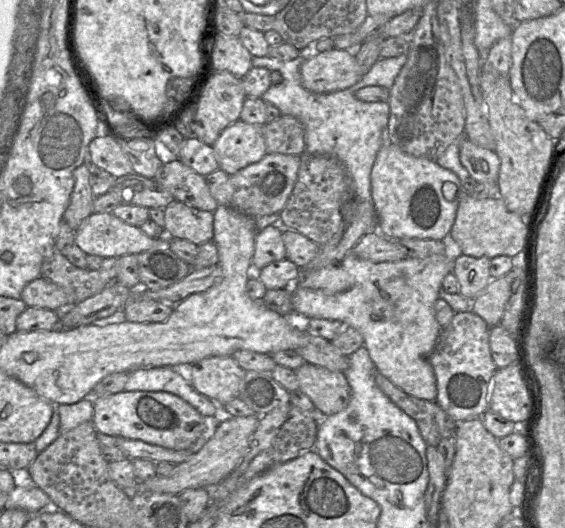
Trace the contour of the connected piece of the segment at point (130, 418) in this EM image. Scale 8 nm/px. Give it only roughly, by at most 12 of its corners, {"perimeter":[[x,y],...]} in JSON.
{"perimeter":[[163,391],[93,397],[97,432],[197,452],[205,417]]}

